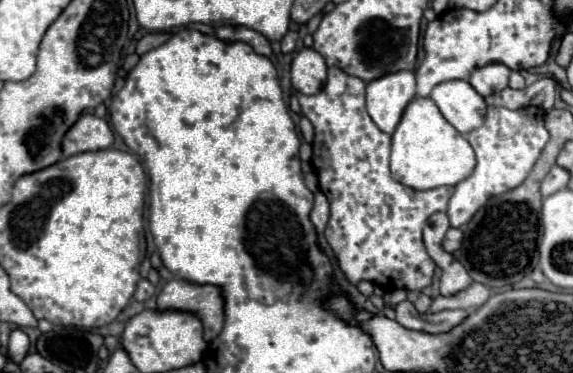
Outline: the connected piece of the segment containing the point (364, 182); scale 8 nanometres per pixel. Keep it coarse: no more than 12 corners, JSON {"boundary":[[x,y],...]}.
{"boundary":[[331,67],[311,163],[331,203],[325,237],[357,285],[421,291],[421,231],[453,187],[389,173],[391,135],[365,83]]}

